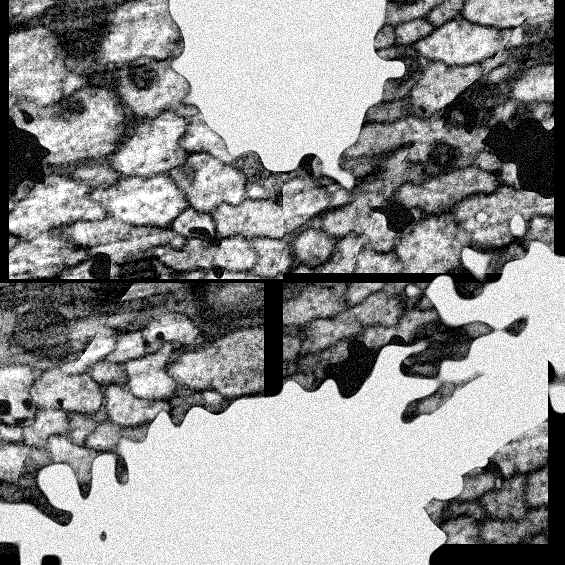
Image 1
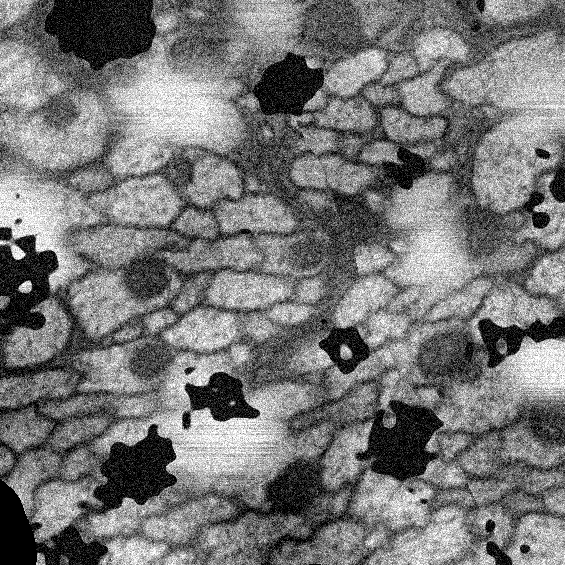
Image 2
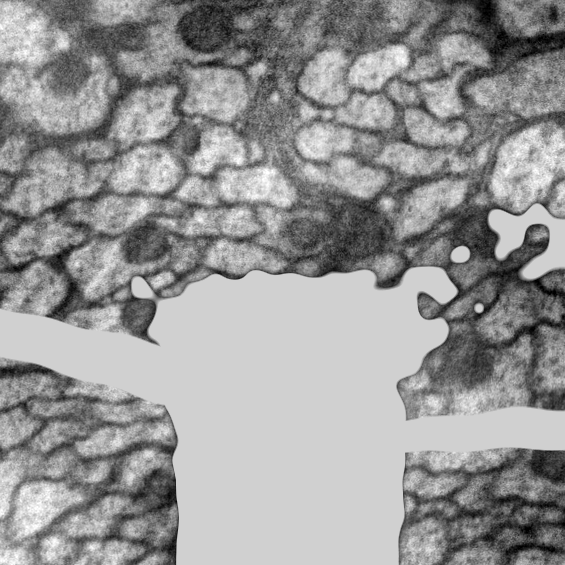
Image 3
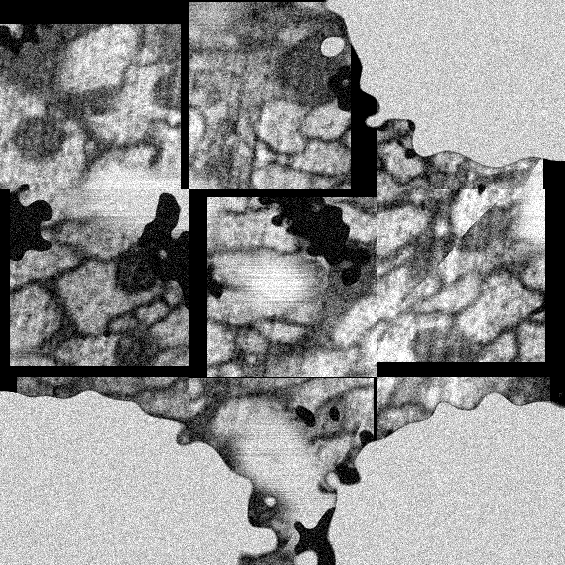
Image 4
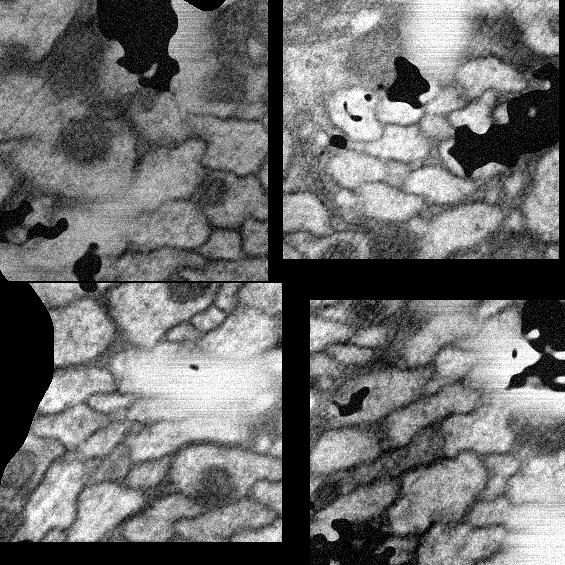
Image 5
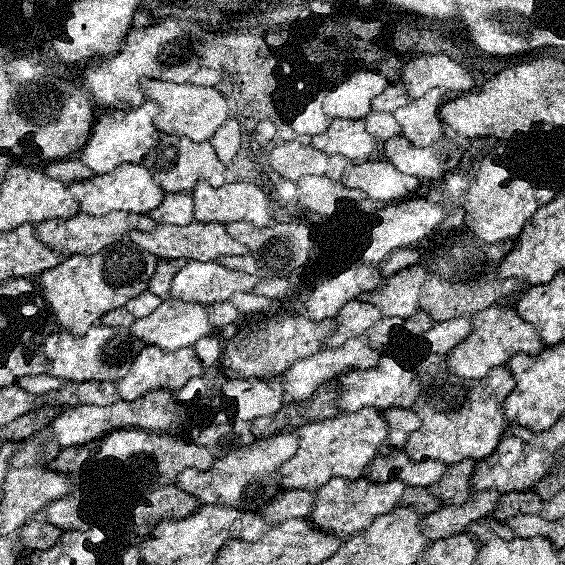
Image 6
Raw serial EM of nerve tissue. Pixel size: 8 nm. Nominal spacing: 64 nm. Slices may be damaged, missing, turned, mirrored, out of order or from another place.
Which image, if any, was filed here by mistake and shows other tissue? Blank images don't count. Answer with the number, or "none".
none

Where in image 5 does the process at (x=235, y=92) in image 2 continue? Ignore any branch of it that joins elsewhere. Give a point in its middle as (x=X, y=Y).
(x=251, y=111)

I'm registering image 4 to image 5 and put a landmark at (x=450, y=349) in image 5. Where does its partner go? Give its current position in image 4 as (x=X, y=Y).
(x=375, y=330)

